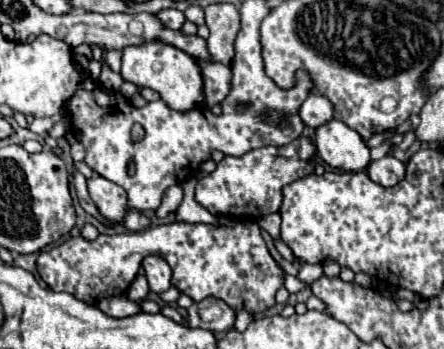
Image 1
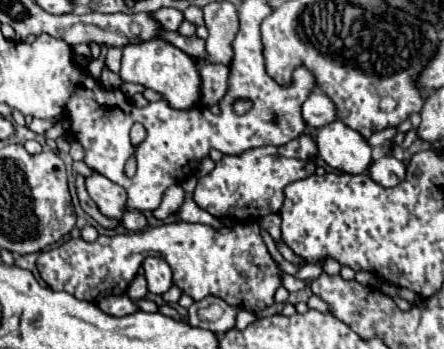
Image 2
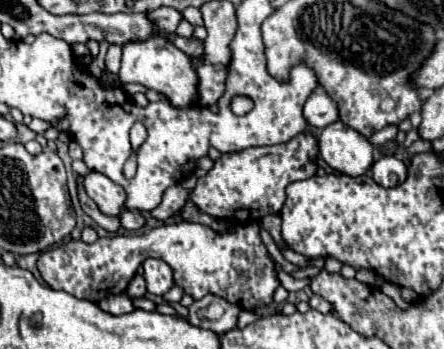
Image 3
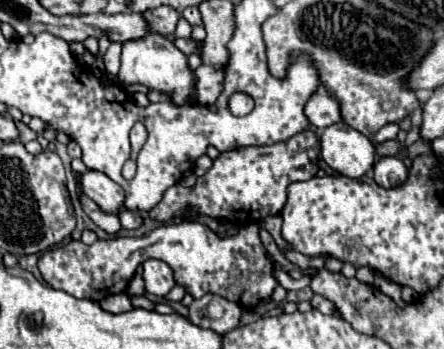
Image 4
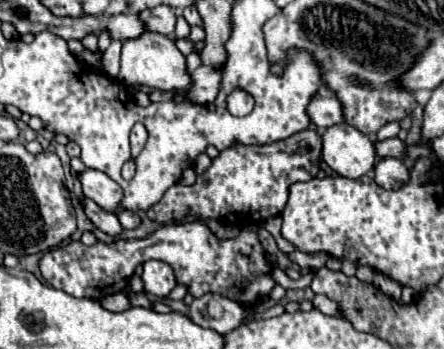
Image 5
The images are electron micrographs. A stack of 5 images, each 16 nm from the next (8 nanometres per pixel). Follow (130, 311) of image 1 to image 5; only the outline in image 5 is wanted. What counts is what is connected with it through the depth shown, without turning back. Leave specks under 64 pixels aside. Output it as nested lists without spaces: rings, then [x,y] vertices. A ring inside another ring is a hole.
[[[120,292],[120,294],[110,294],[110,296],[106,296],[100,304],[102,304],[104,308],[108,308],[110,312],[124,312],[124,310],[132,308],[132,306],[128,304],[128,296],[126,296],[124,292]]]

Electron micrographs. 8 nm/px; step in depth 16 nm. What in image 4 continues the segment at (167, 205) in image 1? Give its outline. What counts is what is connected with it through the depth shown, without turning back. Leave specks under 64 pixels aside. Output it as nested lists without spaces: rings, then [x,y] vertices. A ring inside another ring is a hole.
[[[304,130],[284,144],[270,144],[264,148],[244,148],[244,152],[222,152],[214,160],[214,166],[198,178],[194,188],[184,188],[180,183],[174,184],[164,192],[162,202],[150,210],[150,216],[158,222],[170,218],[182,218],[184,206],[192,204],[200,214],[218,218],[218,220],[252,220],[260,222],[270,214],[280,214],[286,188],[292,182],[308,180],[318,172],[320,142],[312,130]]]

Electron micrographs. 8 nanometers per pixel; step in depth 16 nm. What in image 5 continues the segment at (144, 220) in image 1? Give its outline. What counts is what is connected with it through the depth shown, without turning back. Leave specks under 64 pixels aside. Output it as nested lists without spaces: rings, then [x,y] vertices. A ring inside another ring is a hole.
[[[122,210],[120,214],[118,214],[118,220],[120,220],[120,224],[122,224],[122,228],[138,228],[140,226],[140,216],[136,214],[136,212],[132,212],[132,210]]]

